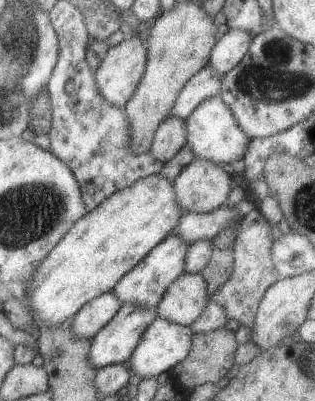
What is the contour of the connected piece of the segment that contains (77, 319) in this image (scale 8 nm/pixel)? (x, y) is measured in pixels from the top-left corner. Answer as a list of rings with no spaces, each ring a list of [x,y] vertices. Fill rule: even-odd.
[[[111,291],[87,301],[71,318],[72,333],[76,337],[91,340],[92,336],[113,318],[121,304]]]

